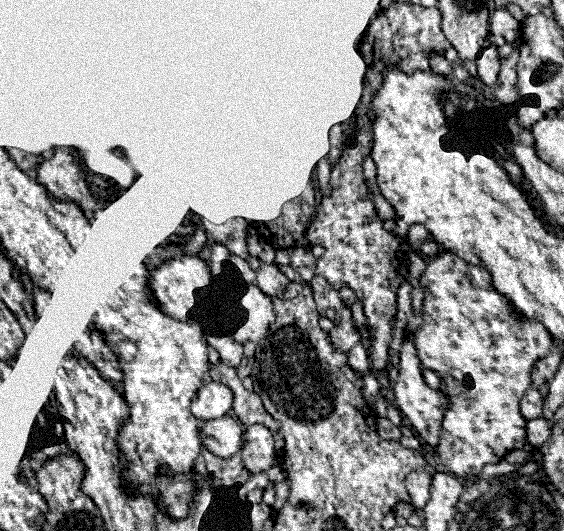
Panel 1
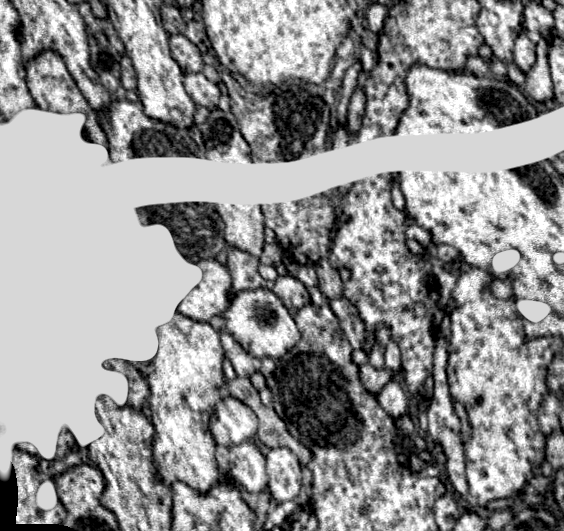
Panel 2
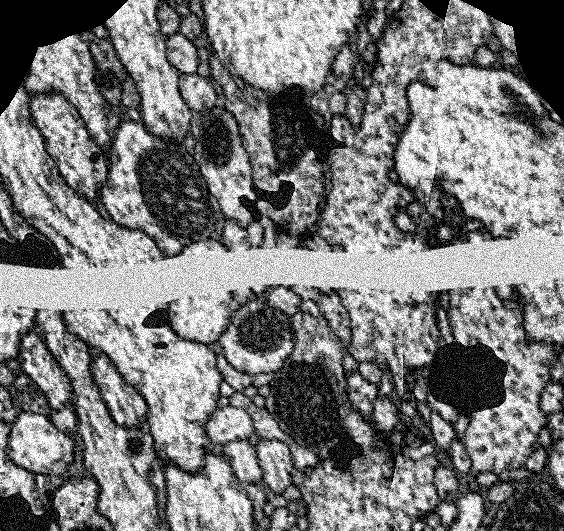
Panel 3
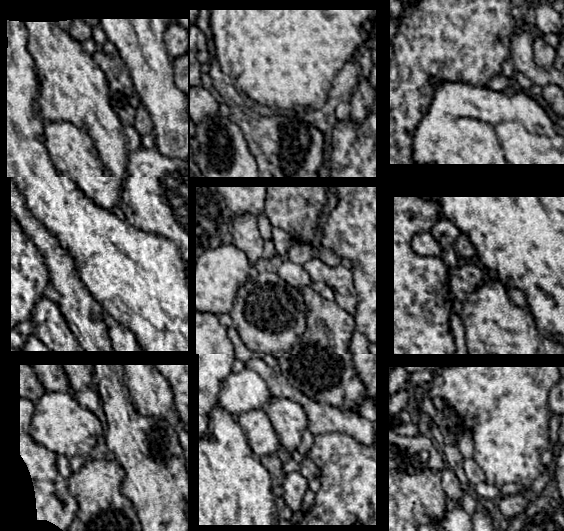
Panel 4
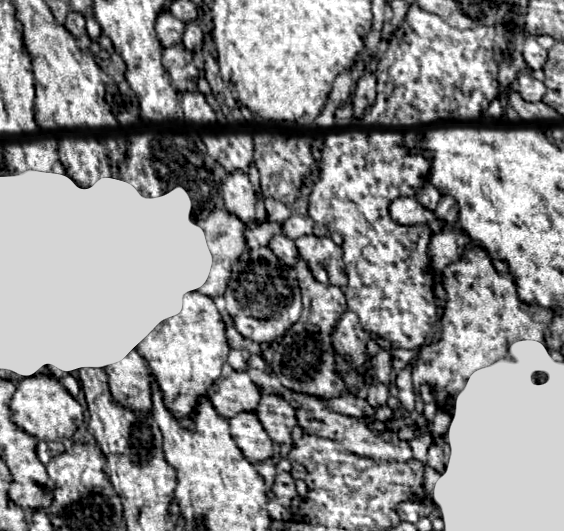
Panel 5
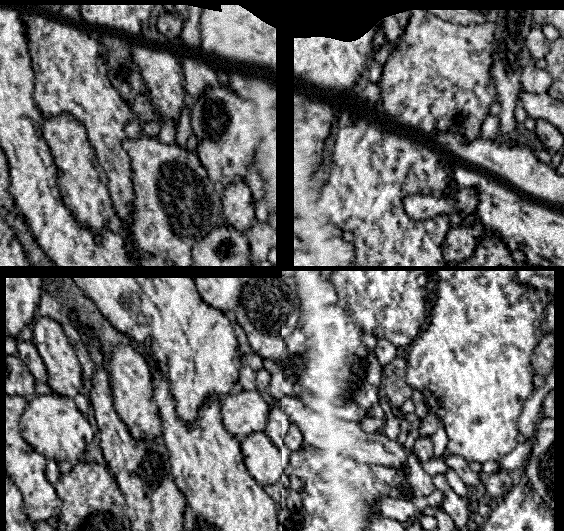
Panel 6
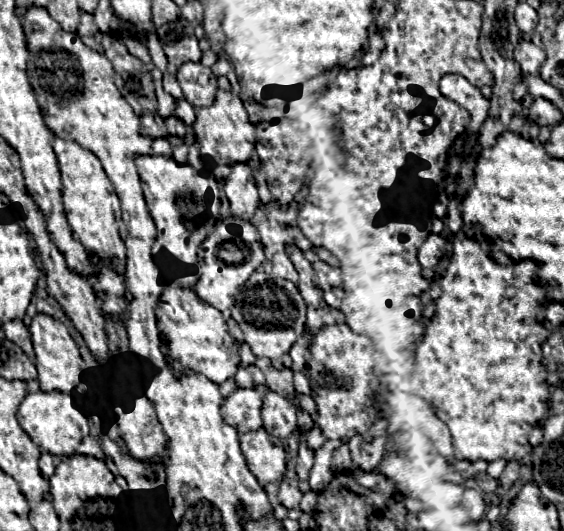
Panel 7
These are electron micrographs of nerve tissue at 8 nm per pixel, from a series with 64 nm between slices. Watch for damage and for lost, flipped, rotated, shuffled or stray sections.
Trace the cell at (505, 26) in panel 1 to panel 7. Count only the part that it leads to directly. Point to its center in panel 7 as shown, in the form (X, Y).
(527, 19)

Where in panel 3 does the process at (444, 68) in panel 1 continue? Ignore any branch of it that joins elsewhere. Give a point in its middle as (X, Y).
(486, 59)

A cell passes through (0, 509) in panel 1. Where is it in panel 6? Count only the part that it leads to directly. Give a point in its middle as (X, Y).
(26, 468)

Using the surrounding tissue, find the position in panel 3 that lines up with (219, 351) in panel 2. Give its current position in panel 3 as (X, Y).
(214, 372)

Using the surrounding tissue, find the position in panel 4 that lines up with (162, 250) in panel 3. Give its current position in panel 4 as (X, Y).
(177, 249)

